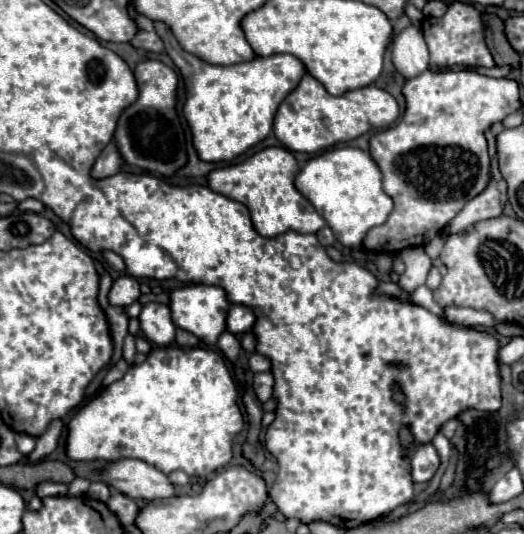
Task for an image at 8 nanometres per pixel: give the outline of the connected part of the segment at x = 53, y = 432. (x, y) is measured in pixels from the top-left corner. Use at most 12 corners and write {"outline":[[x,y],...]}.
{"outline":[[51,421],[29,459],[39,461],[57,447],[63,421]]}

